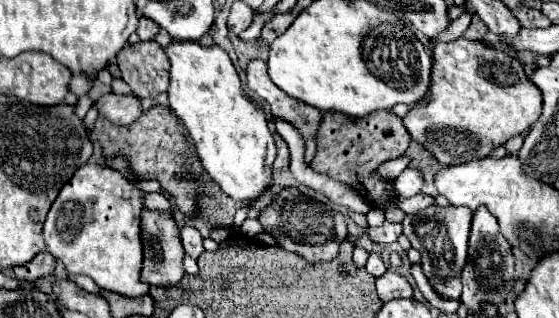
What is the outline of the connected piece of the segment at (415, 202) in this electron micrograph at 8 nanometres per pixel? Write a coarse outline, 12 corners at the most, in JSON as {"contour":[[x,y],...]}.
{"contour":[[428,194],[398,200],[406,214],[420,212],[436,204]]}

